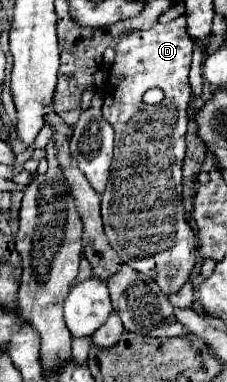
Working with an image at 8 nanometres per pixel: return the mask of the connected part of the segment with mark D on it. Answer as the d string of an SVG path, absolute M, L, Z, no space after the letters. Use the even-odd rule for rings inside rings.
M177 17L171 23L157 23L155 27L147 29L147 31L131 31L129 35L121 37L121 41L115 45L115 61L111 65L109 71L109 79L105 85L105 105L103 105L103 117L113 125L115 129L115 155L111 161L111 177L107 181L107 189L101 195L101 217L103 217L103 225L105 225L105 233L111 241L111 245L115 247L115 251L121 255L121 259L133 267L139 273L149 275L165 295L177 293L189 279L193 267L195 267L195 233L193 229L187 225L185 215L183 215L183 203L181 203L181 165L183 165L183 157L185 157L185 133L187 133L187 109L189 109L189 101L191 101L191 85L189 85L189 65L191 65L191 53L193 53L193 43L187 37L187 29L185 29L185 17ZM151 87L159 87L165 93L165 99L159 105L147 105L143 103L143 93Z

